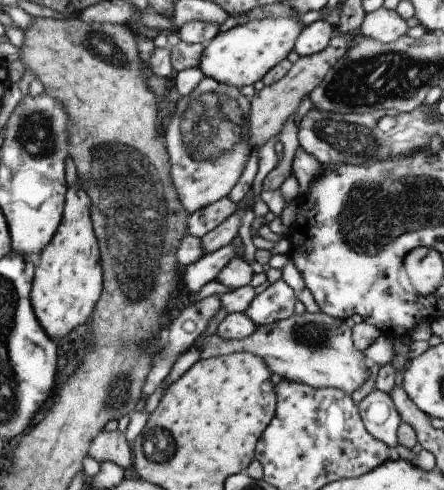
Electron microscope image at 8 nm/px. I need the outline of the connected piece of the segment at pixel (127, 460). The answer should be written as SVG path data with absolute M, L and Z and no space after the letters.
M101 429L92 439L87 449L87 454L98 463L109 461L123 470L131 467L132 452L127 444L124 433L118 429L107 431Z

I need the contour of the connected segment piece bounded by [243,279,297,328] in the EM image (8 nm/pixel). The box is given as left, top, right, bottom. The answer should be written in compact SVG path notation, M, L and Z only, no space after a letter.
M278 279L255 295L243 313L256 324L256 328L276 323L294 313L293 303L297 299L296 295L283 279Z

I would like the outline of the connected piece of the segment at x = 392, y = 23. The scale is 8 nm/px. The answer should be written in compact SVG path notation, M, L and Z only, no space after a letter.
M381 6L365 13L357 35L388 43L405 35L407 29L405 21L394 10Z

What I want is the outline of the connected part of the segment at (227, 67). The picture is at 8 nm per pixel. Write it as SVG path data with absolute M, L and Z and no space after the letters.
M277 17L261 20L247 20L242 25L235 25L226 31L220 31L204 45L198 68L205 77L218 83L241 89L253 84L280 60L286 58L294 48L295 38L299 34L299 20L296 17Z

